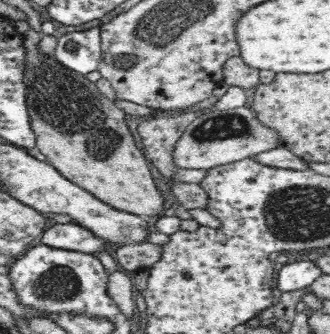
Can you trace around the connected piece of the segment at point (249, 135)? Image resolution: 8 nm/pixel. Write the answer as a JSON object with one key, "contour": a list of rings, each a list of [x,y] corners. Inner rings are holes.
{"contour":[[[246,107],[232,110],[213,110],[200,115],[184,130],[182,138],[178,140],[174,150],[174,159],[178,168],[199,169],[214,168],[216,165],[225,165],[244,160],[282,147],[282,135],[274,127],[266,126],[258,119],[258,115]]]}

